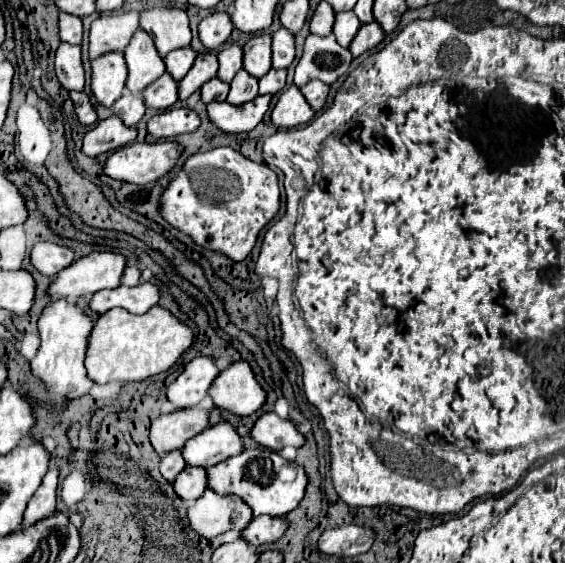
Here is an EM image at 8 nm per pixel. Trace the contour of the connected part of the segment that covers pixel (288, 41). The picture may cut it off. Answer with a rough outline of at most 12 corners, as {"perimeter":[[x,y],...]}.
{"perimeter":[[281,28],[273,36],[273,68],[295,58],[295,34]]}

